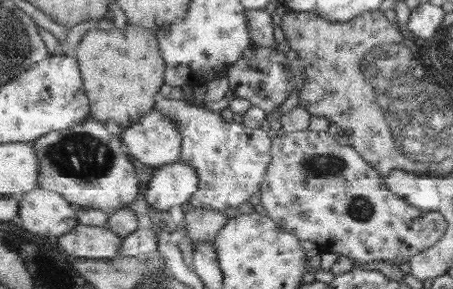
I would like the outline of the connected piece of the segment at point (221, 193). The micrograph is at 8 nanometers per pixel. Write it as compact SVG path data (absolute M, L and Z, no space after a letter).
M161 99L154 105L154 108L172 120L182 136L181 157L177 162L192 167L198 176L198 190L193 195L194 203L190 205L190 209L207 208L224 213L226 208L236 208L239 204L248 201L252 194L259 192L266 166L270 163L271 139L268 138L266 132L260 128L244 127L234 121L226 122L214 107L198 106L186 100Z

